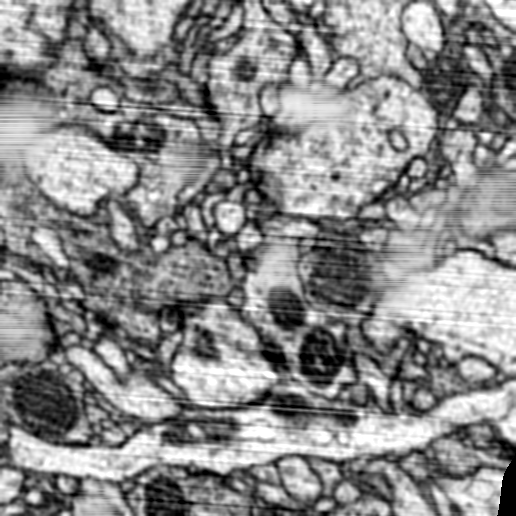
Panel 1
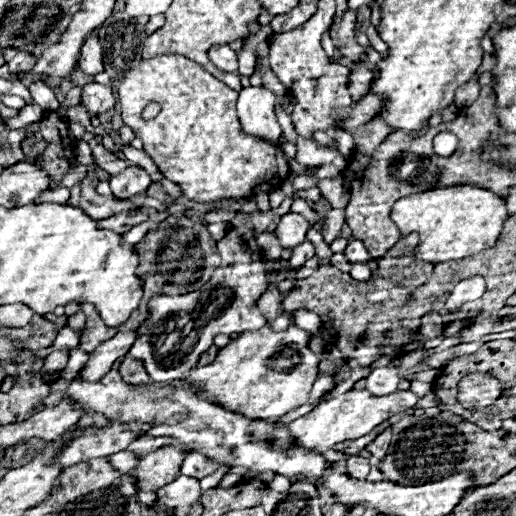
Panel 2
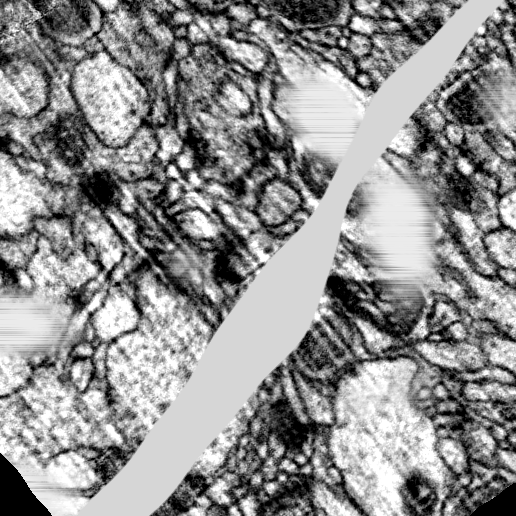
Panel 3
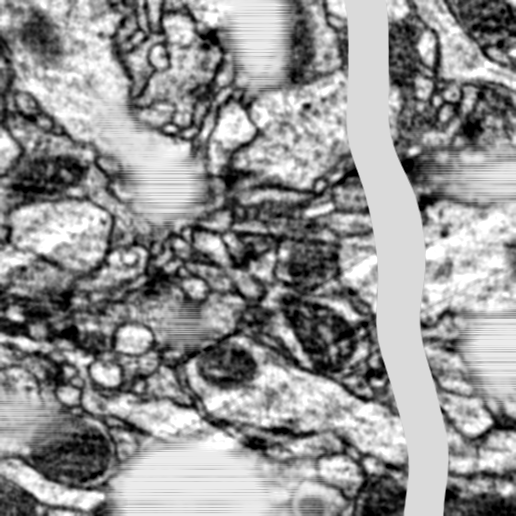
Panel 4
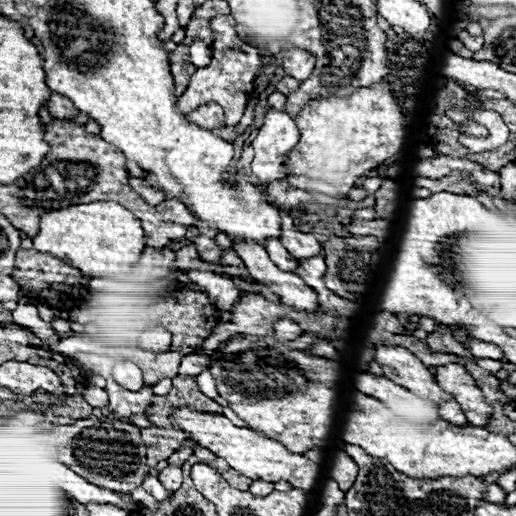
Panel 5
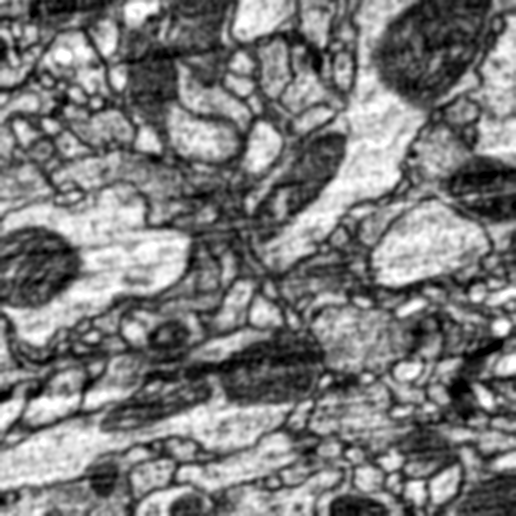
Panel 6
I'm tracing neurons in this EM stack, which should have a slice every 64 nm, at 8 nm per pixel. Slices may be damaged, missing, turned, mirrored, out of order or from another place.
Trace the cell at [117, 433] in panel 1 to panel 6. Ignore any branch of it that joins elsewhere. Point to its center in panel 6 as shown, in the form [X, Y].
[369, 478]

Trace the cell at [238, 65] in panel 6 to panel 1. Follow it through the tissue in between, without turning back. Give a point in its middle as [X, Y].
[345, 69]

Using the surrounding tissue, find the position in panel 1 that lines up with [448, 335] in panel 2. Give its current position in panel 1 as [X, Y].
[54, 287]

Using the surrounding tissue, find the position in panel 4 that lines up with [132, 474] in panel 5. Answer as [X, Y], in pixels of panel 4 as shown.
[95, 471]

